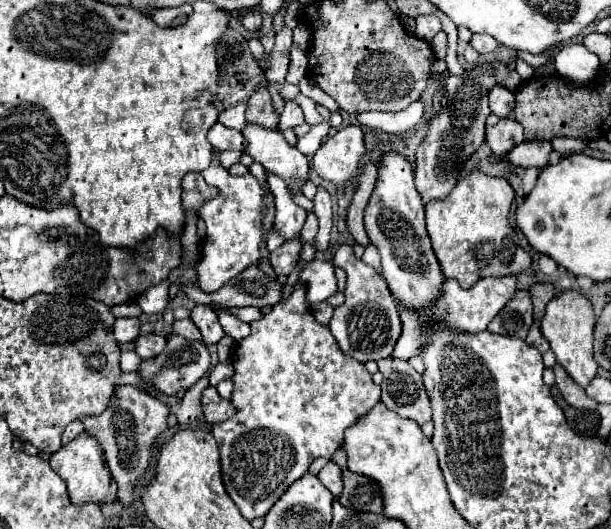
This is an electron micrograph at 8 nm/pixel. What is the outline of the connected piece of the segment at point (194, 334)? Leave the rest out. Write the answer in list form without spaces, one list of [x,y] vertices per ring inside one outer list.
[[[186,318],[186,320],[176,320],[176,322],[172,324],[172,328],[174,328],[174,332],[176,332],[178,336],[182,336],[182,338],[186,338],[186,340],[200,340],[200,338],[202,338],[200,330],[194,326],[194,322],[192,322],[190,318]]]

